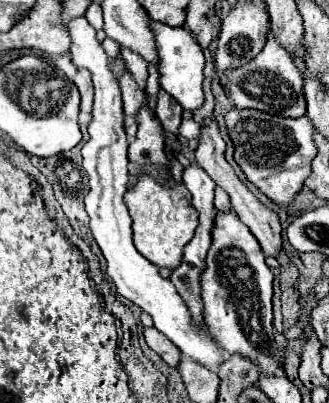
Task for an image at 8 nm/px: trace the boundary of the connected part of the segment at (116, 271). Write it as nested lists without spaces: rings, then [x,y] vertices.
[[[71,20],[69,22],[69,36],[71,36],[71,56],[77,68],[87,68],[93,76],[95,84],[95,106],[93,106],[93,122],[89,124],[91,140],[85,142],[83,154],[83,168],[89,174],[89,194],[85,196],[85,210],[91,218],[91,232],[107,260],[107,276],[113,280],[117,294],[121,294],[131,304],[139,306],[147,312],[155,328],[163,332],[185,356],[191,360],[215,370],[223,362],[219,346],[209,340],[201,330],[197,330],[191,322],[191,314],[177,294],[171,280],[163,280],[159,276],[159,268],[155,268],[147,258],[143,258],[137,248],[133,246],[131,238],[131,216],[123,202],[123,194],[127,192],[127,134],[125,134],[125,114],[121,102],[121,88],[115,72],[111,72],[109,56],[103,52],[101,42],[95,36],[95,28],[87,20]]]

